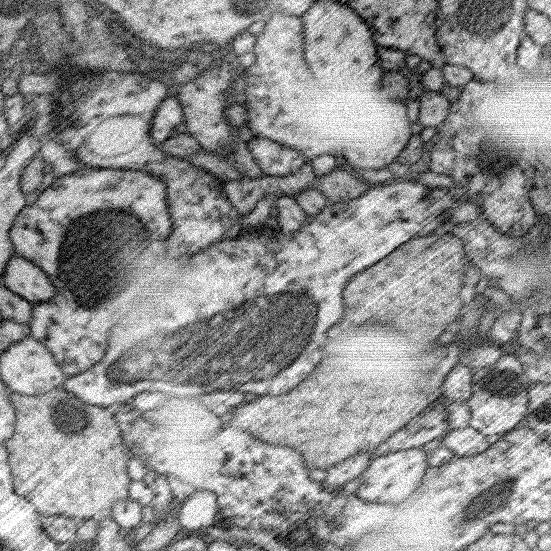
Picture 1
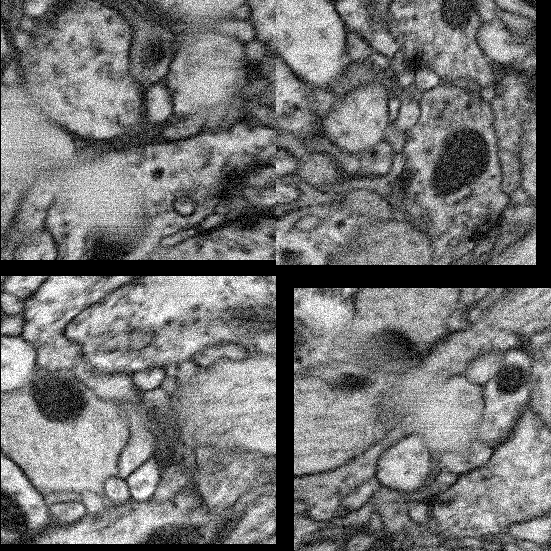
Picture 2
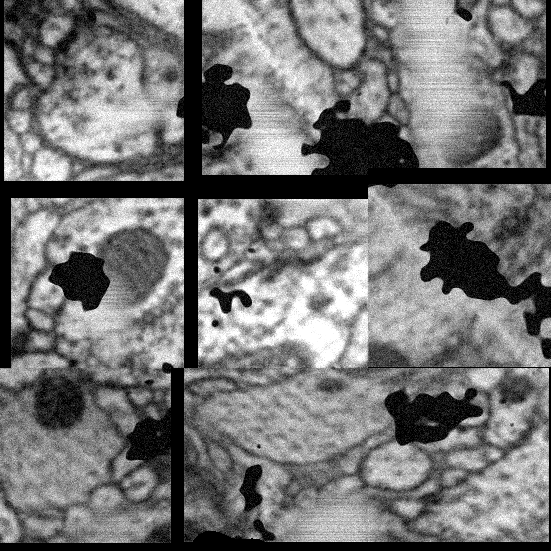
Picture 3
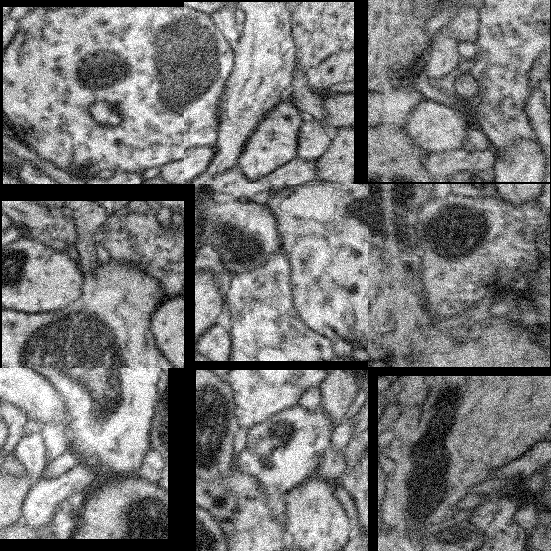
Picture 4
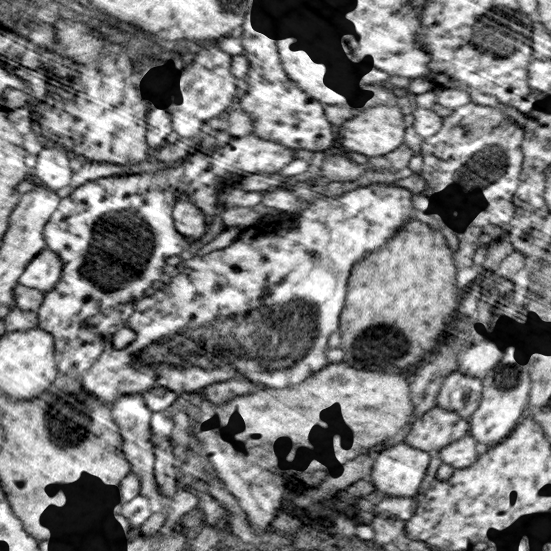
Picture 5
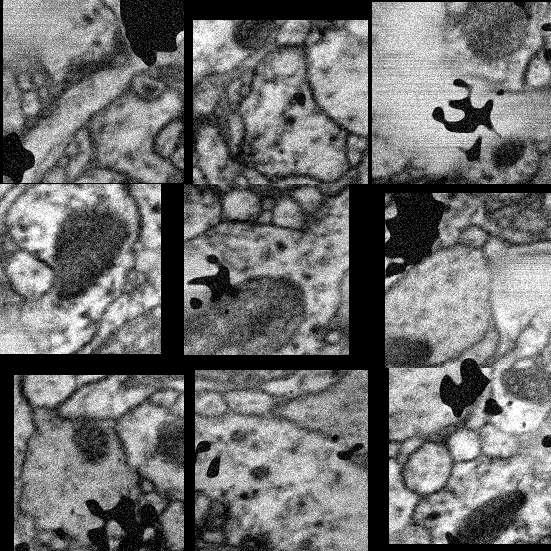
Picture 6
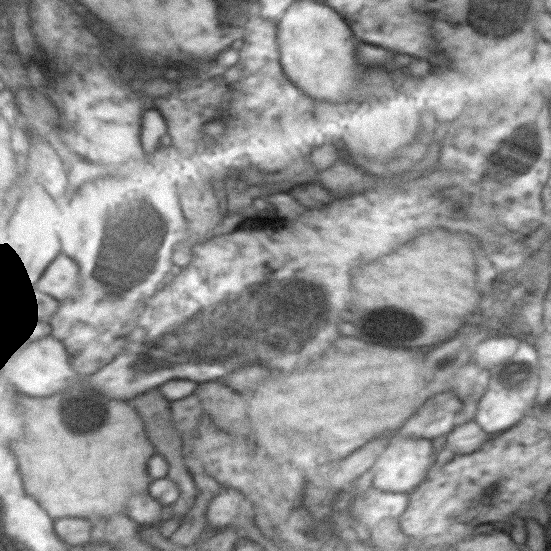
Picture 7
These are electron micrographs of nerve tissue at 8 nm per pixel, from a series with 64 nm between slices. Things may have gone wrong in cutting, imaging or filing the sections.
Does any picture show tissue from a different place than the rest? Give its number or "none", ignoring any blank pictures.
4

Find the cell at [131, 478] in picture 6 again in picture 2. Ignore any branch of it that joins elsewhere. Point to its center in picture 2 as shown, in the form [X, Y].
[56, 457]

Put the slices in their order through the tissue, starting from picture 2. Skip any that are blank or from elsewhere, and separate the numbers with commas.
2, 3, 5, 7, 1, 6

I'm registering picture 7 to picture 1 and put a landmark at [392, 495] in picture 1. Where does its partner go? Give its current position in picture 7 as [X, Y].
[403, 486]

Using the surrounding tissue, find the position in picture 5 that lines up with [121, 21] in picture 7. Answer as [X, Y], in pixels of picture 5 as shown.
[136, 22]

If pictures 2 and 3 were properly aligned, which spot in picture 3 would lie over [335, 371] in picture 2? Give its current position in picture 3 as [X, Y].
[309, 375]

